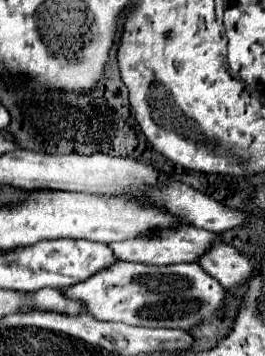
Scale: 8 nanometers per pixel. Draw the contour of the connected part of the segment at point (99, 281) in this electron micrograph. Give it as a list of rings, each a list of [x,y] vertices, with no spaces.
[[[117,259],[113,265],[97,271],[85,281],[61,289],[61,293],[71,301],[81,301],[87,313],[99,321],[121,321],[141,327],[175,323],[175,329],[187,329],[223,307],[225,289],[217,279],[195,267],[195,263],[159,267]]]

